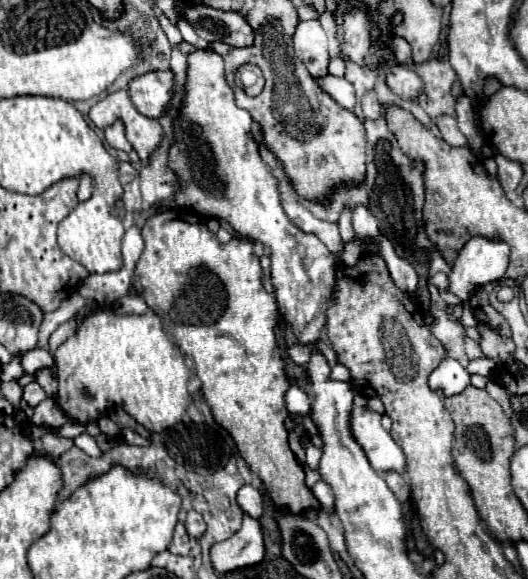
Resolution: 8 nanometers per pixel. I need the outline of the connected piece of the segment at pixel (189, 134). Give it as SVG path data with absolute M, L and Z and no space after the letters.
M202 48L192 52L188 56L184 110L180 112L180 118L176 120L176 142L170 148L170 156L168 156L170 166L180 176L180 182L184 184L184 190L176 194L174 202L180 208L188 208L198 214L224 218L226 222L230 222L230 226L240 236L258 240L270 248L272 284L276 288L276 300L278 300L280 314L288 324L292 324L298 340L302 344L308 344L308 342L318 340L324 330L326 308L332 298L334 284L336 284L338 260L314 234L304 234L284 214L284 210L280 206L280 196L278 196L278 182L266 170L266 166L258 154L258 144L254 142L254 138L250 134L250 126L252 126L250 114L236 106L234 92L226 84L222 58L216 52L208 52Z

